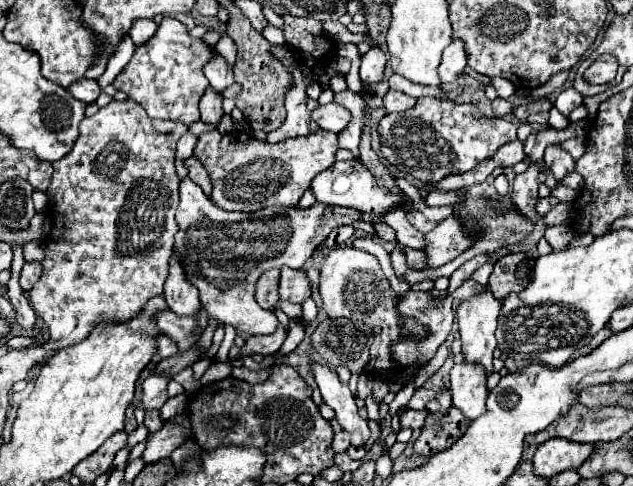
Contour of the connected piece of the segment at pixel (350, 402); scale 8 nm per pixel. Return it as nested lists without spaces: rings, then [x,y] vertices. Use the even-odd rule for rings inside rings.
[[[311,362],[311,370],[313,370],[315,382],[321,390],[323,402],[335,410],[335,416],[337,416],[339,424],[343,426],[343,430],[347,430],[351,434],[351,444],[365,446],[371,432],[369,432],[367,420],[363,420],[357,412],[357,404],[355,404],[355,398],[353,398],[349,386],[343,384],[339,380],[339,376],[335,374],[335,370],[331,370],[327,366]]]

